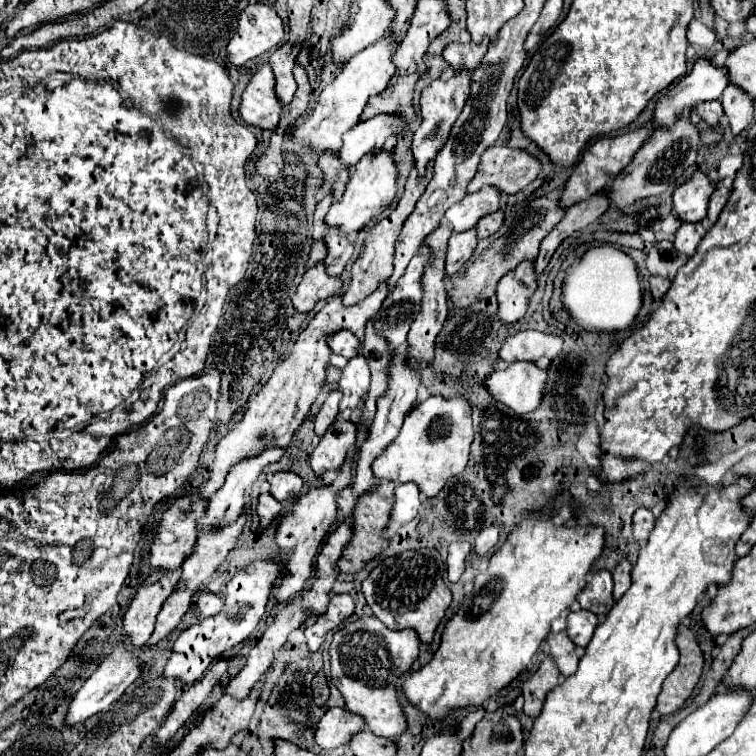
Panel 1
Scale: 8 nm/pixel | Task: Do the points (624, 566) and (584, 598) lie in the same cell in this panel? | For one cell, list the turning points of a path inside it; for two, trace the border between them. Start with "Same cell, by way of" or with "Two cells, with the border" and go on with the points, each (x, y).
Two cells, with the border (612, 572), (612, 580), (614, 583), (614, 589), (612, 594), (613, 599), (616, 602)

